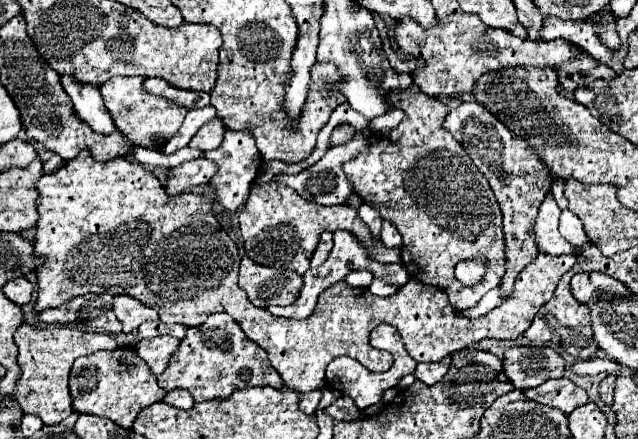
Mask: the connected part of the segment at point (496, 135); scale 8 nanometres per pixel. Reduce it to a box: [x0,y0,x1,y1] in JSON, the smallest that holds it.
[443,102,553,298]

